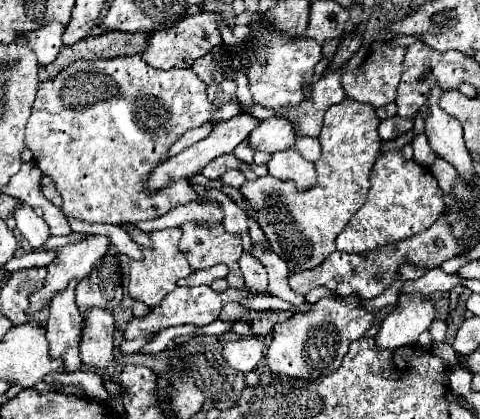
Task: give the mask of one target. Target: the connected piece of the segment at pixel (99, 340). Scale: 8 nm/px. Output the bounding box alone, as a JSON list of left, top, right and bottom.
[80,310,118,380]

